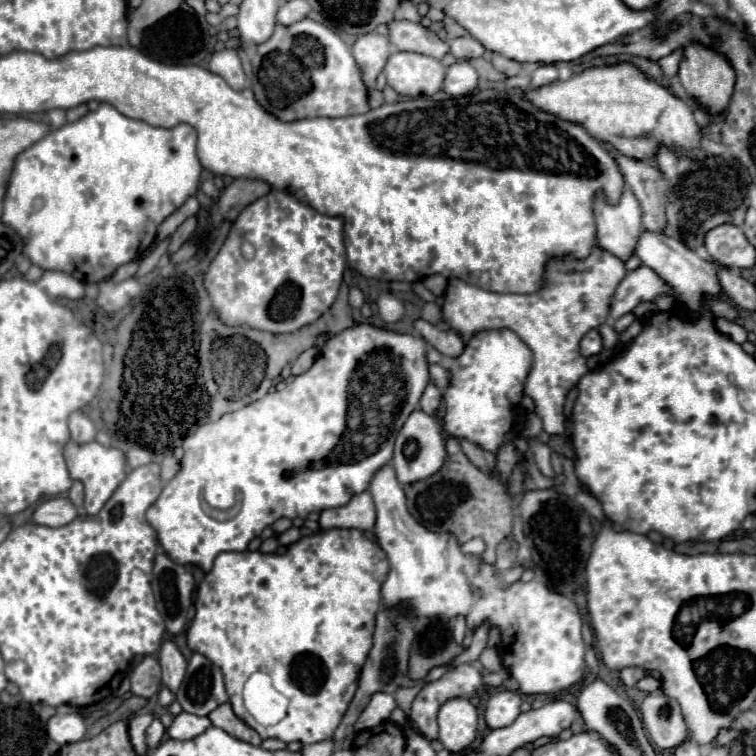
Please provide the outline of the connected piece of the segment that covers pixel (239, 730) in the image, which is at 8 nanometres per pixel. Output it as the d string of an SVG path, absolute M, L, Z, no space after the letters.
M223 703L223 705L219 705L219 709L211 711L211 713L209 713L209 719L211 719L211 723L213 723L215 727L227 731L229 735L233 735L233 737L237 737L237 739L243 739L243 741L253 743L253 745L261 745L259 733L257 733L255 729L251 729L245 721L241 721L241 719L233 713L233 709L231 709L229 703Z

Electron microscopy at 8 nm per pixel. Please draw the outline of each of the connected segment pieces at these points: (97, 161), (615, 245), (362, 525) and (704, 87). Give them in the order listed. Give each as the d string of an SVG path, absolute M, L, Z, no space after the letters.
M103 103L97 111L87 113L85 117L81 117L75 123L67 123L55 131L51 131L49 135L45 135L41 141L37 141L33 147L25 149L13 165L11 171L11 179L7 185L7 193L5 193L5 207L3 207L3 223L11 225L21 237L23 237L23 255L31 259L31 263L43 267L43 269L51 269L51 271L63 271L73 275L75 279L83 281L83 283L97 283L103 281L107 277L111 277L115 273L115 269L119 265L125 265L137 257L141 257L141 253L153 243L155 233L159 223L169 217L171 213L175 213L187 197L197 193L199 187L199 177L201 177L201 163L197 159L195 153L195 145L197 145L197 133L191 125L177 125L173 129L163 129L163 127L153 127L145 121L139 119L129 119L123 113L119 113L113 105Z
M625 191L617 205L607 205L599 195L595 201L597 245L623 263L635 253L639 235L643 233L641 207L631 191Z
M367 491L355 495L347 505L339 509L325 509L319 517L323 529L361 529L369 531L375 525L375 503Z
M691 43L683 51L683 59L679 65L679 81L685 87L685 93L693 99L697 99L703 107L707 107L713 113L721 113L731 99L733 87L735 87L735 71L725 55L717 53L715 49L709 49L701 43Z

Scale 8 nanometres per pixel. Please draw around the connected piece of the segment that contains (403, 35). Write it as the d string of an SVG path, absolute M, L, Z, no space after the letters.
M391 21L389 39L399 51L415 51L435 59L443 59L449 53L449 45L437 33L411 21Z

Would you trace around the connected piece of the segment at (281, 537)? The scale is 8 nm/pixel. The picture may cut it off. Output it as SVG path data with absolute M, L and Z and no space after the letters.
M291 527L291 529L283 531L283 533L279 533L279 535L277 535L277 541L279 541L281 545L291 545L291 543L295 543L299 537L301 537L301 531L299 531L297 527Z

